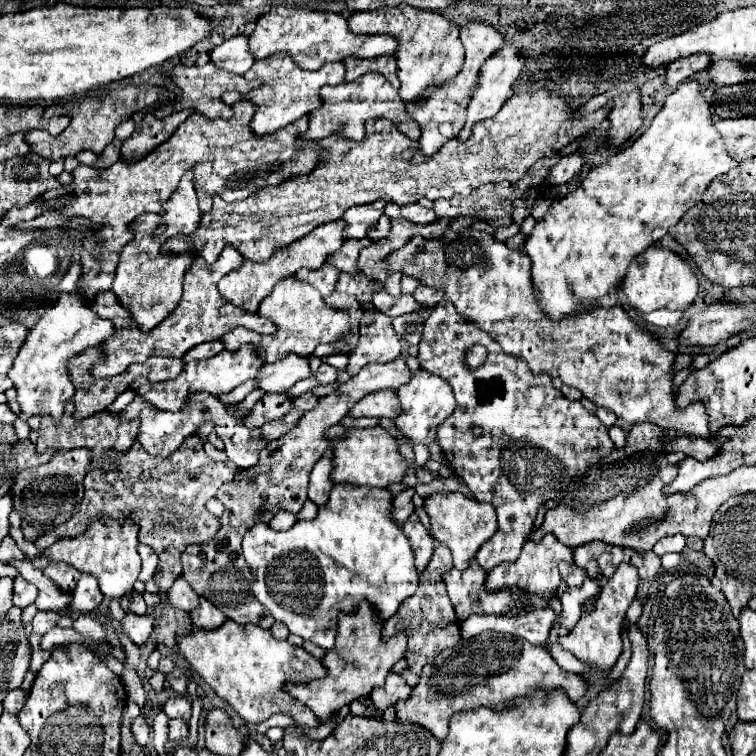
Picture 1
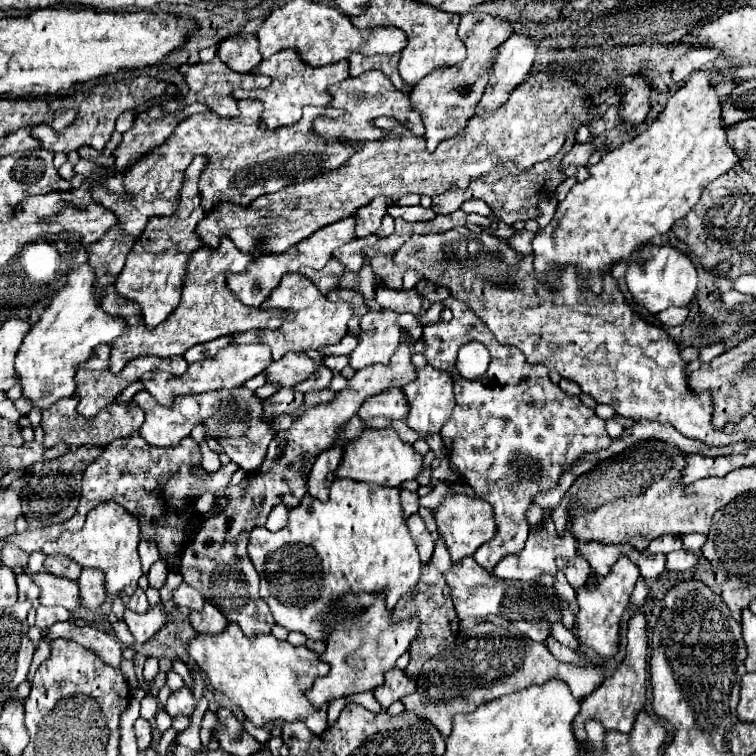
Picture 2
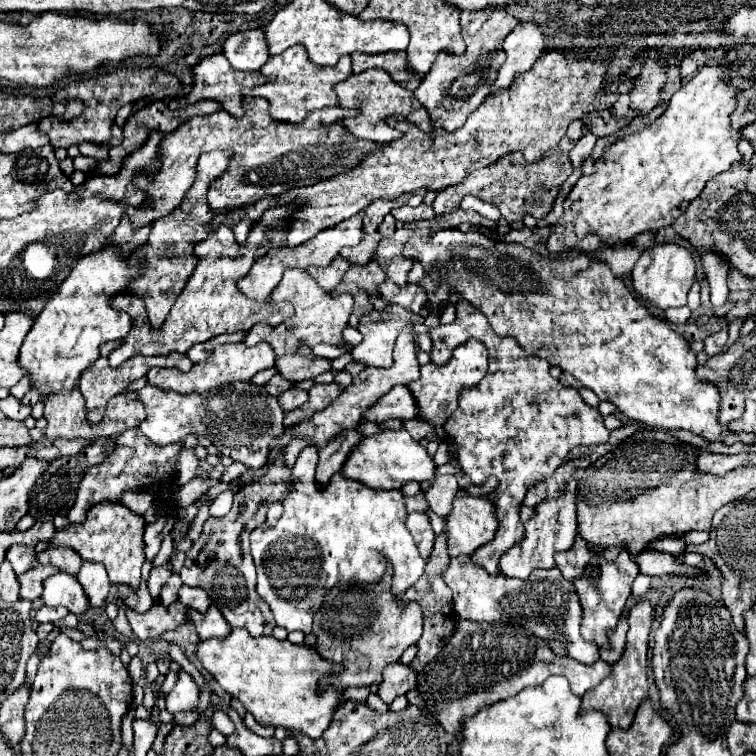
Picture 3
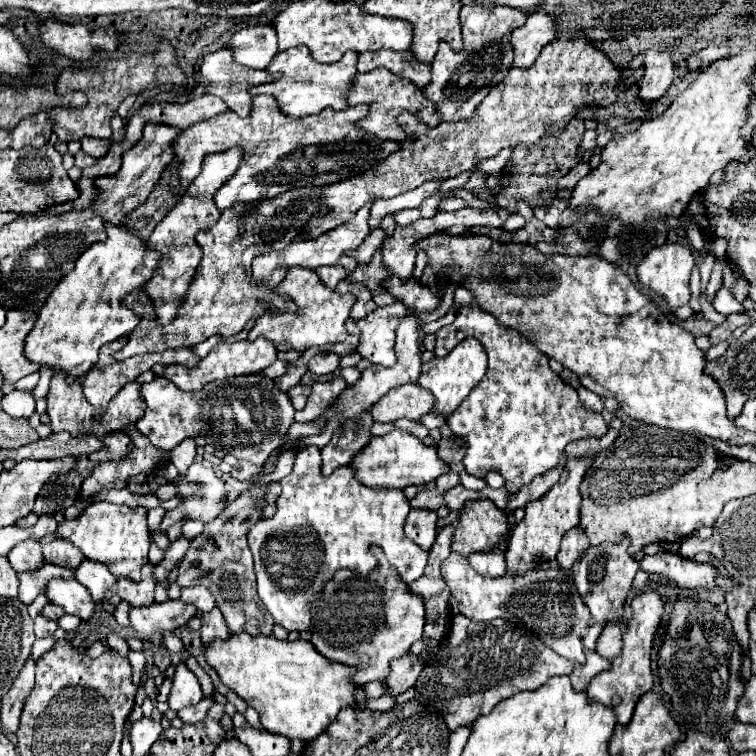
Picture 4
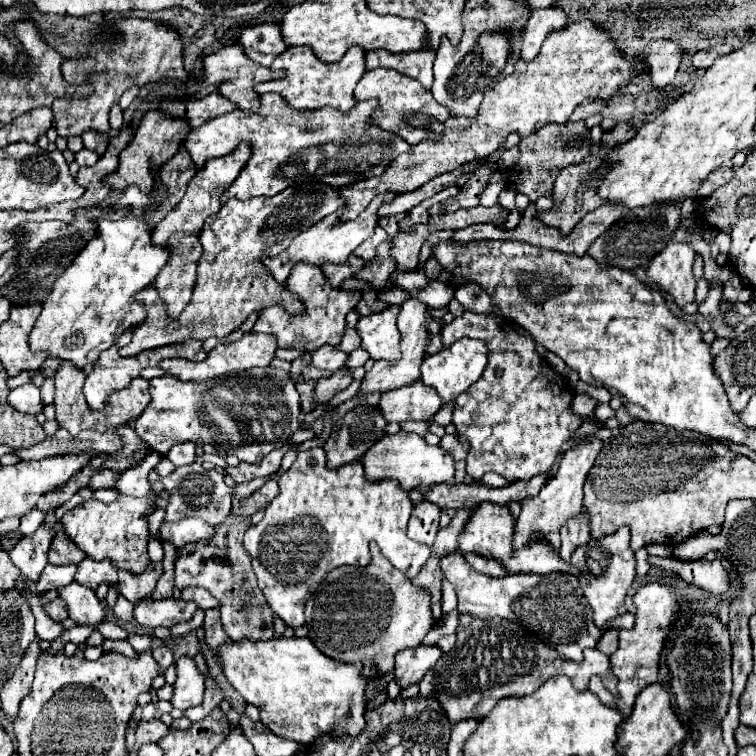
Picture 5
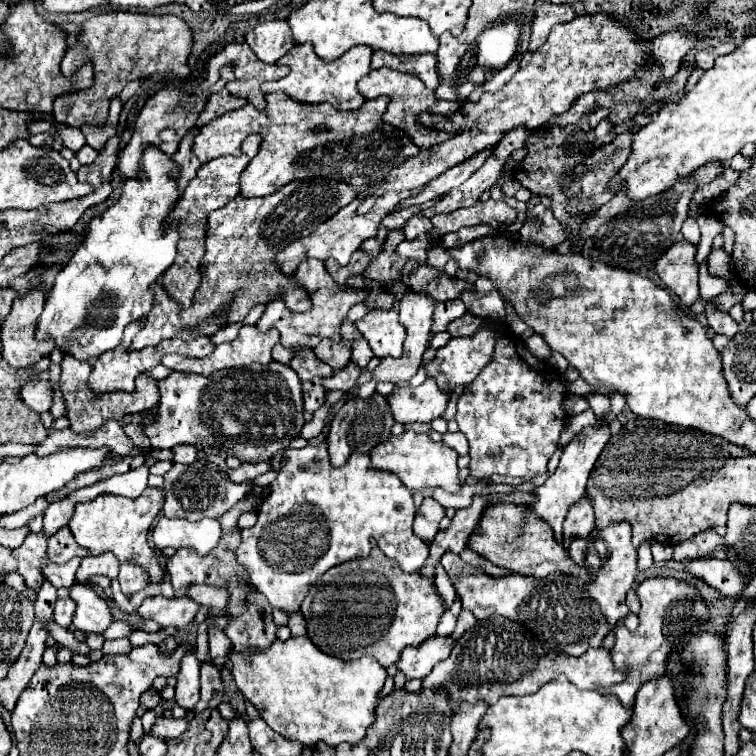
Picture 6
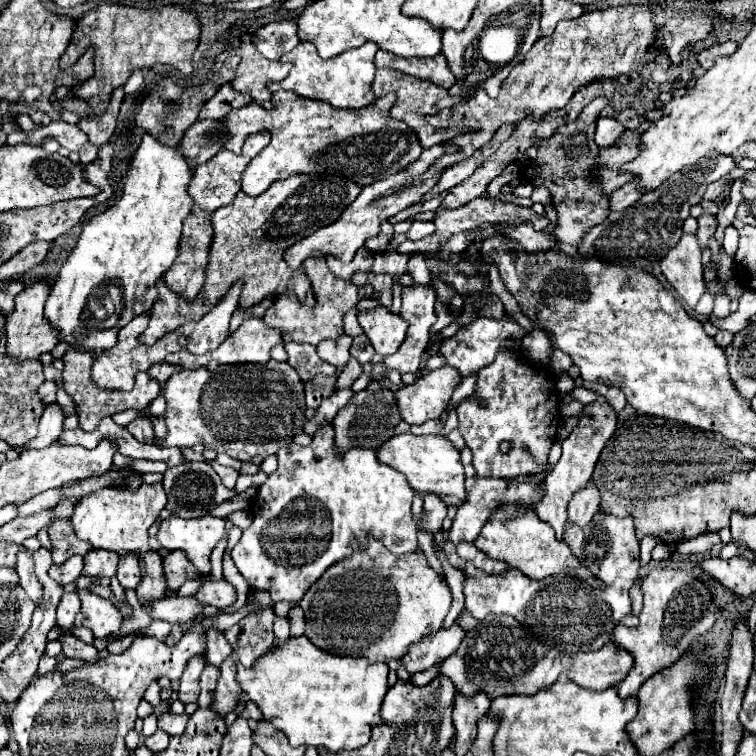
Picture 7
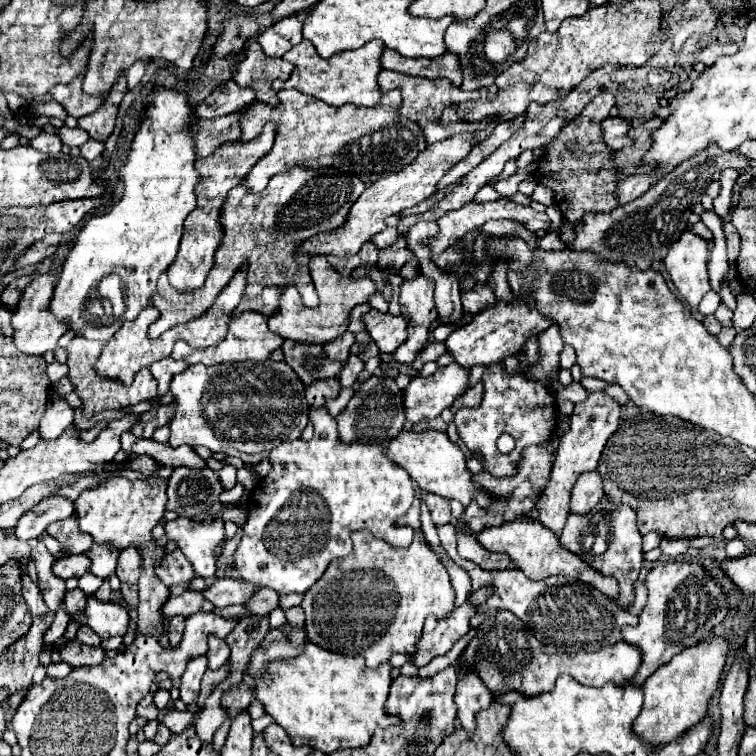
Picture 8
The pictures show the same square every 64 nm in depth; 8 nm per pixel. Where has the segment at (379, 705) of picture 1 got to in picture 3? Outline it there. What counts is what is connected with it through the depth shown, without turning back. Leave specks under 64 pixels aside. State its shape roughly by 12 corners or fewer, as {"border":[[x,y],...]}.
{"border":[[394,662],[384,668],[378,696],[392,704],[416,686],[416,670]]}

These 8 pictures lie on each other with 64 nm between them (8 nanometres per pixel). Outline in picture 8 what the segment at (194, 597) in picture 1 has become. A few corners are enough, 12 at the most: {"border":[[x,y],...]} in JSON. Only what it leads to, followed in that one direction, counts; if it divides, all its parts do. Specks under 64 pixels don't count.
{"border":[[218,578],[204,598],[218,608],[246,604],[258,584]]}

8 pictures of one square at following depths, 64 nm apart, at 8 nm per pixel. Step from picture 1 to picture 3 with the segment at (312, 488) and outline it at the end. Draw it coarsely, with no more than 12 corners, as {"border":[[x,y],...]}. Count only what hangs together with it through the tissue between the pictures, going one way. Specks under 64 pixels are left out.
{"border":[[358,428],[341,432],[322,446],[316,480],[328,484],[364,436]]}

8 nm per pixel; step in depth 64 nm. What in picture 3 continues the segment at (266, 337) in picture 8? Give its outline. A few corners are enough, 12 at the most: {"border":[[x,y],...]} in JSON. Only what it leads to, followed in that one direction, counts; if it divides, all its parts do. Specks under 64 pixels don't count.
{"border":[[224,344],[192,366],[152,368],[148,382],[180,394],[250,380],[274,366],[270,344]]}

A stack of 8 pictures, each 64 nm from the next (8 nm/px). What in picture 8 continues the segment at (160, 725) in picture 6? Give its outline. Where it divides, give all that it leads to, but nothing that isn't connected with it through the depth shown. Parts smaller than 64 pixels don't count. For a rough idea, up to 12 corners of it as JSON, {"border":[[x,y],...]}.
{"border":[[176,708],[164,714],[162,724],[180,734],[192,726],[194,714]]}

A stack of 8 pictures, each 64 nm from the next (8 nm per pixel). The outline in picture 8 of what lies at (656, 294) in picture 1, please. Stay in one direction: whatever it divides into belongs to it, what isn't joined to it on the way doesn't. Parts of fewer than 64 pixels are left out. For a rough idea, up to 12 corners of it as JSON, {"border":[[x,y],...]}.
{"border":[[686,230],[664,260],[676,290],[698,306],[710,290],[708,240]]}

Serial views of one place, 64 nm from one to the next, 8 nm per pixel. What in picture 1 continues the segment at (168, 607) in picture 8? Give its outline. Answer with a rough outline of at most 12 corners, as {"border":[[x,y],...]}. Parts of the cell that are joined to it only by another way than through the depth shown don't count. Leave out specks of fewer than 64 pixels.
{"border":[[128,612],[116,628],[142,646],[152,634],[152,614],[136,616]]}

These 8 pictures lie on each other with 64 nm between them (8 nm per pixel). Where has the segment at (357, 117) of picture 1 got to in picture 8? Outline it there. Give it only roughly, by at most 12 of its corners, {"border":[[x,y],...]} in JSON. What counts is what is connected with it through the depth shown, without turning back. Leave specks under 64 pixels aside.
{"border":[[382,70],[382,92],[402,90],[400,114],[422,128],[452,106],[452,84]]}

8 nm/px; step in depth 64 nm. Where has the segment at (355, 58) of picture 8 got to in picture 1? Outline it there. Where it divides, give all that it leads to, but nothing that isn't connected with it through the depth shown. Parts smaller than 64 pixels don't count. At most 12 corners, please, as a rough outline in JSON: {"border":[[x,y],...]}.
{"border":[[288,52],[256,60],[264,84],[226,92],[258,106],[252,132],[270,134],[322,106],[344,80],[342,62],[302,70]]}

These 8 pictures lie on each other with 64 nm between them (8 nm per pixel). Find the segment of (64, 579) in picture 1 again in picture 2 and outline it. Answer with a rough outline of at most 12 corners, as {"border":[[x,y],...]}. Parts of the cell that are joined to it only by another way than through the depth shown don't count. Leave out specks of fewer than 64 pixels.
{"border":[[66,554],[46,556],[44,570],[76,580],[82,566]]}

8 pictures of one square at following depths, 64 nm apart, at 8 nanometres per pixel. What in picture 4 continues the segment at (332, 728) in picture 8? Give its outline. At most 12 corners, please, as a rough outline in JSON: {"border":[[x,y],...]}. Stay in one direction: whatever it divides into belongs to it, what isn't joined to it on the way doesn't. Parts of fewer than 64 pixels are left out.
{"border":[[242,632],[206,660],[262,728],[310,742],[358,706],[356,668]]}

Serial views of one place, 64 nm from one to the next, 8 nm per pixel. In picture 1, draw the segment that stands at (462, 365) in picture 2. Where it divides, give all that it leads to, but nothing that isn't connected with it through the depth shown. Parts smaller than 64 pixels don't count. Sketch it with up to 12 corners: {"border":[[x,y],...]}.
{"border":[[472,346],[466,352],[466,368],[480,368],[486,362],[484,346]]}

